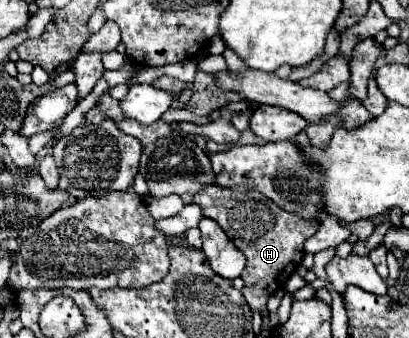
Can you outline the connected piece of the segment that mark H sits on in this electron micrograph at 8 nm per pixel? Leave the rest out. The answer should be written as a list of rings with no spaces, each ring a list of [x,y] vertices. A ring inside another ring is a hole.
[[[210,184],[194,194],[194,202],[200,204],[206,218],[216,220],[226,236],[246,256],[246,268],[242,272],[242,294],[252,310],[266,310],[266,300],[276,290],[284,288],[284,282],[300,266],[304,258],[304,242],[318,230],[318,220],[302,220],[298,214],[278,208],[270,198],[260,192],[230,192],[230,188],[218,188]]]

